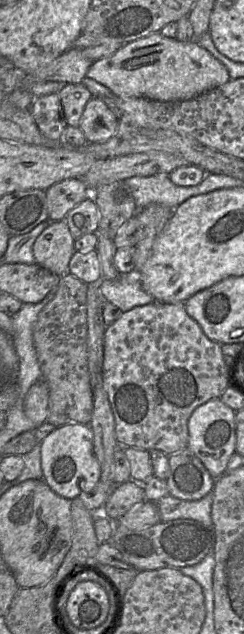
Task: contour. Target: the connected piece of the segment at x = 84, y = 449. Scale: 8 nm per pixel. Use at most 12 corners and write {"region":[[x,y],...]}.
{"region":[[87,424],[41,442],[43,480],[73,500],[100,482]]}

